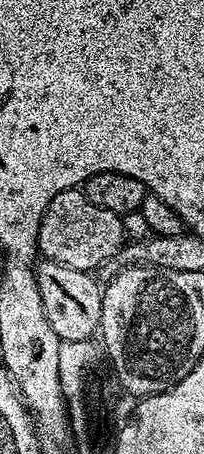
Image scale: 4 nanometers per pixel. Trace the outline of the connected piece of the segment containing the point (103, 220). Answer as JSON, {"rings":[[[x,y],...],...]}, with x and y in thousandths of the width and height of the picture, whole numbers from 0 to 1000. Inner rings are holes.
{"rings":[[[358,416],[284,425],[284,434],[225,452],[206,496],[186,496],[176,548],[230,577],[451,601],[466,588],[471,595],[505,590],[529,573],[559,568],[613,533],[603,480],[539,469],[539,460],[461,452],[461,443],[417,434],[407,419]]]}

